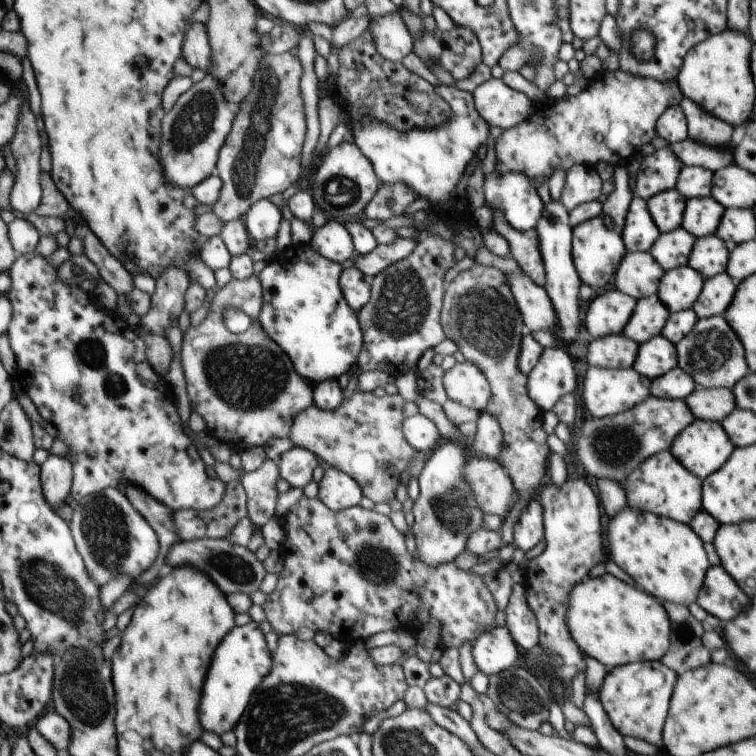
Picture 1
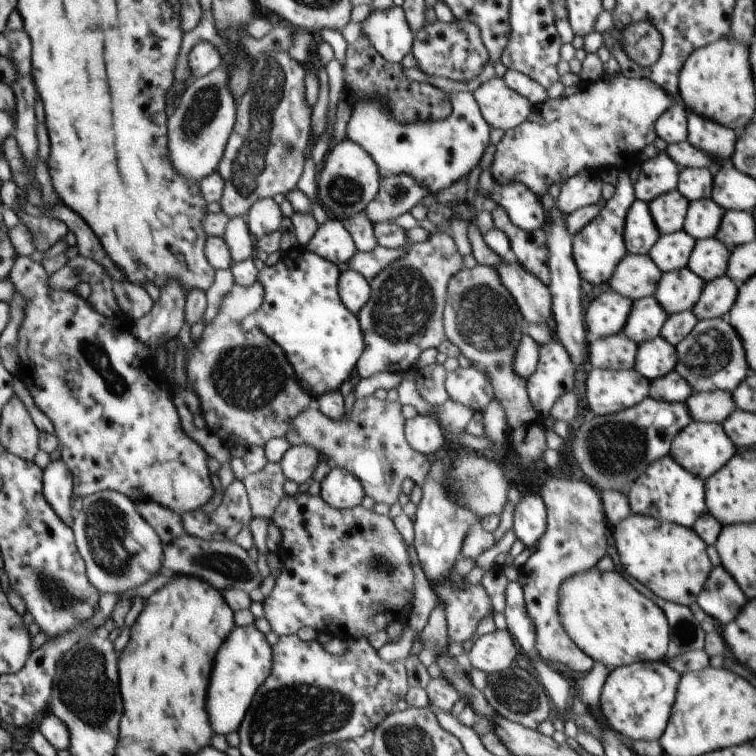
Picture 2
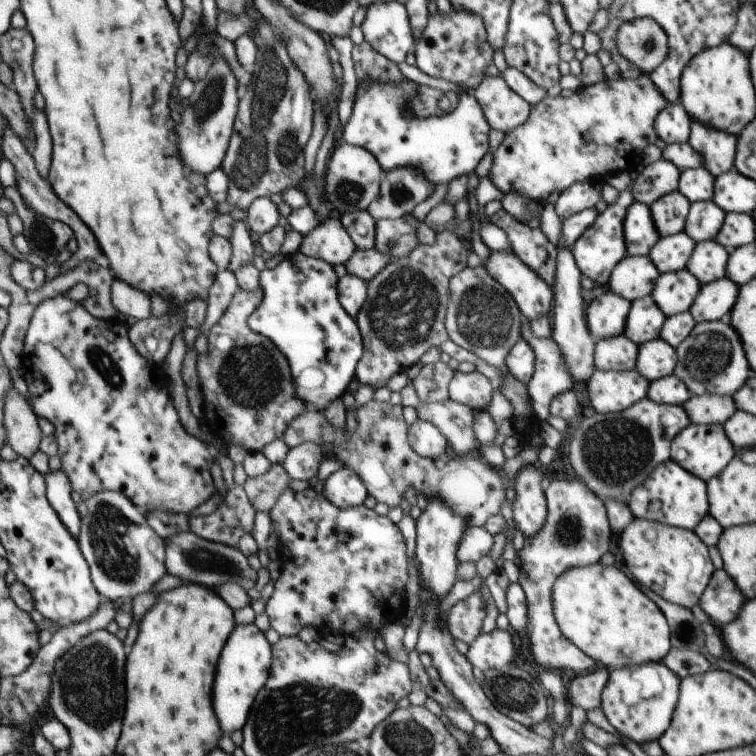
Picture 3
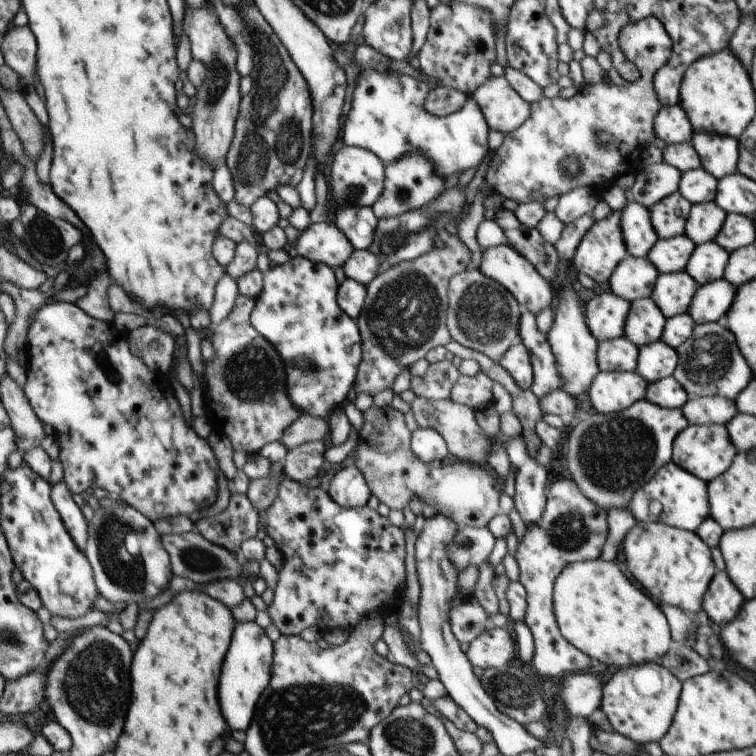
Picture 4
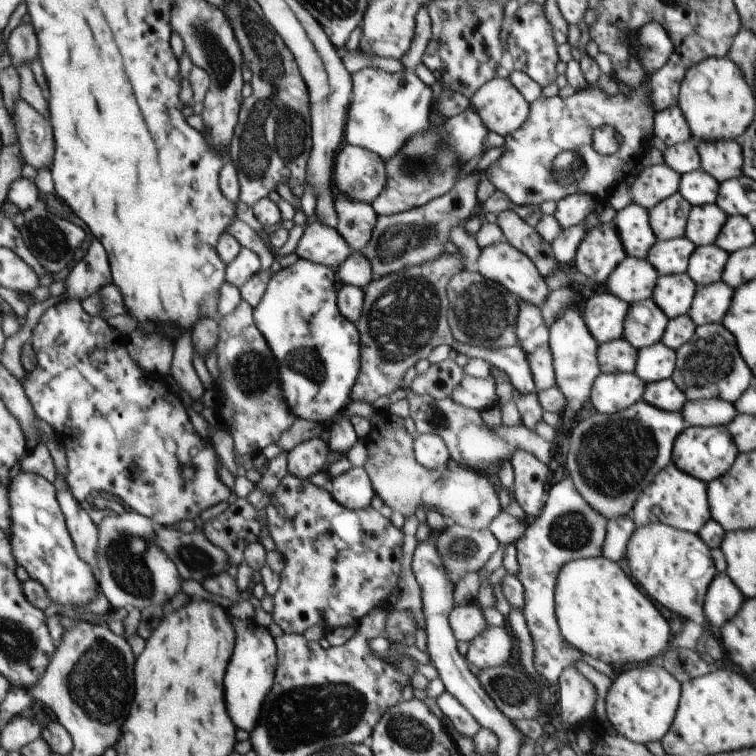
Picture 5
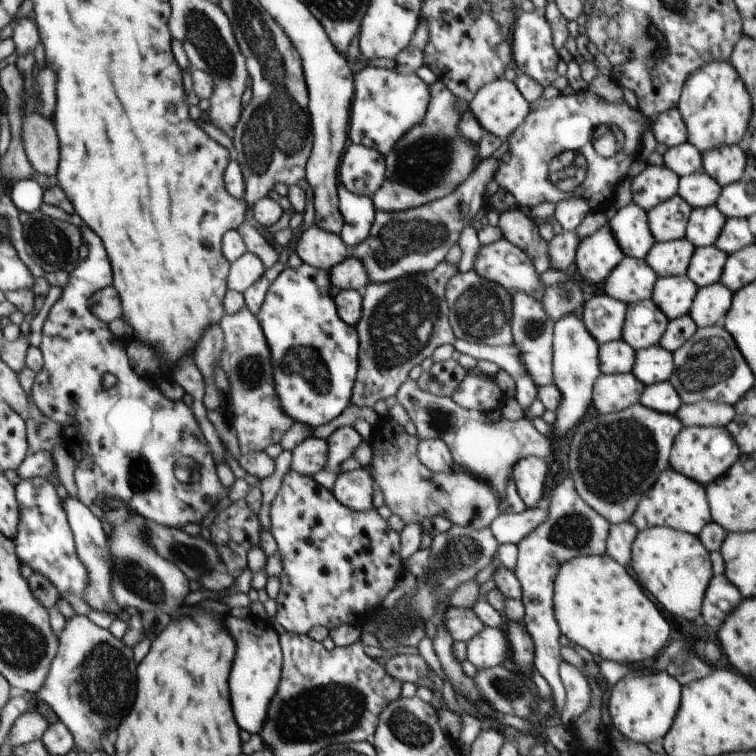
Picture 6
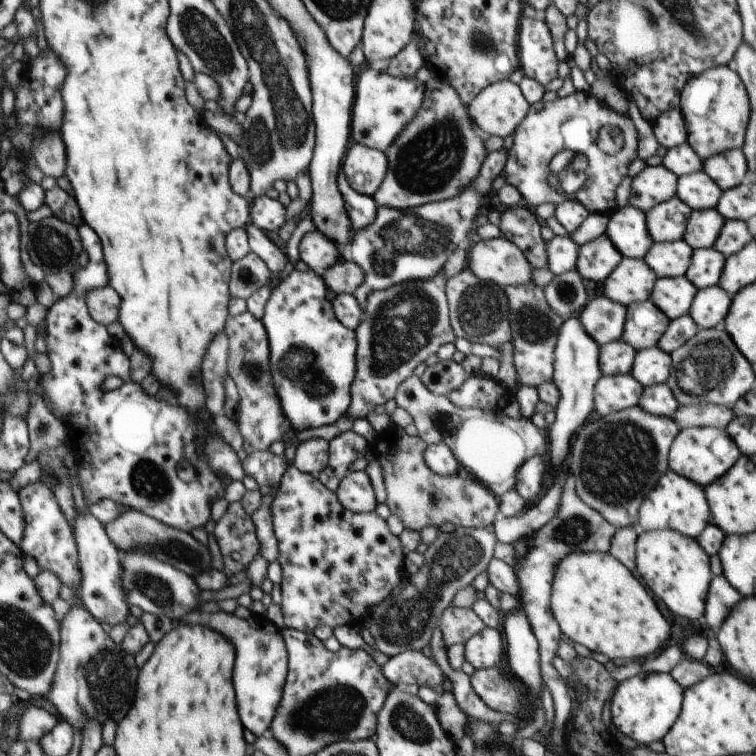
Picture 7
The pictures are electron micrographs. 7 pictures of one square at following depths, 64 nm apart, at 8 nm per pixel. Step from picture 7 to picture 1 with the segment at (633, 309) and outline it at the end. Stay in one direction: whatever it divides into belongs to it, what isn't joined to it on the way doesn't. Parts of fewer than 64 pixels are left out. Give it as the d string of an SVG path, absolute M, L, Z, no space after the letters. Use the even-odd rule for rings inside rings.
M656 295L637 300L634 313L621 334L633 340L637 345L646 343L660 335L669 310L663 306Z

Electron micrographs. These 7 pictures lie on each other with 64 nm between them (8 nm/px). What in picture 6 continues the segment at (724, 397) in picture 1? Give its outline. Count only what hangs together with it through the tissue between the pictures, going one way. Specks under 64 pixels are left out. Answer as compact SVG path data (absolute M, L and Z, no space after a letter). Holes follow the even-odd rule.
M699 401L682 404L675 412L683 427L725 427L736 416L732 405L720 402Z

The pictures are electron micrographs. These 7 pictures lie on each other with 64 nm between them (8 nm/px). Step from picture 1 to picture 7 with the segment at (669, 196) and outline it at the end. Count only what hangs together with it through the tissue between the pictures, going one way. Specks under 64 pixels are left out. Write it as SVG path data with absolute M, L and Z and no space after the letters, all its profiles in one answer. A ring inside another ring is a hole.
M677 195L644 212L649 238L654 243L682 239L691 209Z

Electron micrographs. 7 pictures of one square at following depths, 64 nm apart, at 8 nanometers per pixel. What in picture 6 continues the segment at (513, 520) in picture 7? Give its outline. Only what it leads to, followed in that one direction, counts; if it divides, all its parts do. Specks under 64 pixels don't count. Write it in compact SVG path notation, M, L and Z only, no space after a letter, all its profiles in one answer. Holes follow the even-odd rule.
M546 500L517 514L500 514L489 526L498 544L516 545L547 516Z

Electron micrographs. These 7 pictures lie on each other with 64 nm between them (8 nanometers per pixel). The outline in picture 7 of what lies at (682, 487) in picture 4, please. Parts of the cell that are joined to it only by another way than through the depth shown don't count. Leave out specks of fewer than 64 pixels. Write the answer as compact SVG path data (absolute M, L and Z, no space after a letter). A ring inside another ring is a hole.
M667 470L653 488L642 500L642 506L638 510L637 529L654 531L655 529L674 529L683 536L696 539L709 525L709 509L703 496L703 488L697 486L695 481L688 477L679 476L671 470Z

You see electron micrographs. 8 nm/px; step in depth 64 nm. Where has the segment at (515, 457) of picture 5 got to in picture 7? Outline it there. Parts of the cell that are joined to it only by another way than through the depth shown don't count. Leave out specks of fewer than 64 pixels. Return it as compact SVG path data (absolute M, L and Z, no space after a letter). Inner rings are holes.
M533 456L525 460L525 462L519 466L519 470L515 472L514 489L527 505L534 503L537 496L541 494L545 464L547 464L545 458Z

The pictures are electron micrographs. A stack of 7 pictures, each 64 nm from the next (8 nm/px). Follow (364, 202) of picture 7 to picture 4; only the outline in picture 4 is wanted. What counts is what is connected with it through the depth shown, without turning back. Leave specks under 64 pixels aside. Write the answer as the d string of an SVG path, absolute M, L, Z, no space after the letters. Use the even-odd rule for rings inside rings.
M333 206L334 223L350 239L354 250L365 250L373 240L376 216L371 207Z

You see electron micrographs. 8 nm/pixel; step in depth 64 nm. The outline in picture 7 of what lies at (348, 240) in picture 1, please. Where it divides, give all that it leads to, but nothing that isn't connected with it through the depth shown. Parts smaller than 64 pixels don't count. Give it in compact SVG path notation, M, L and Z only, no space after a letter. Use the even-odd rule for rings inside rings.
M318 230L304 233L298 244L298 252L301 262L319 275L339 261L338 245Z

